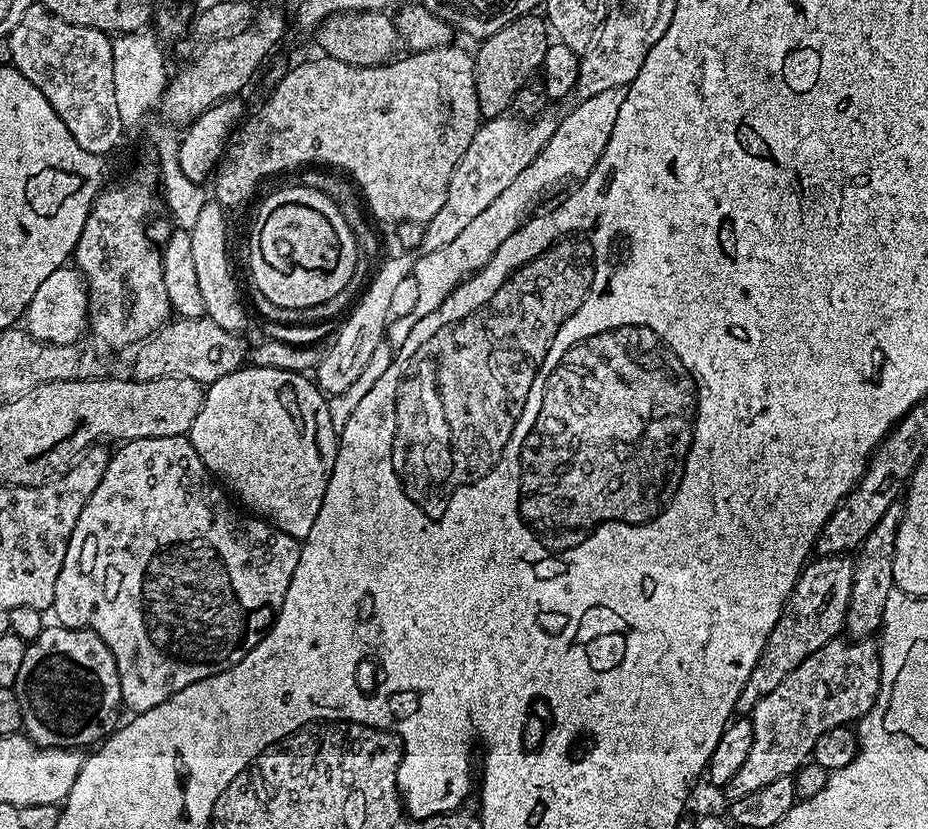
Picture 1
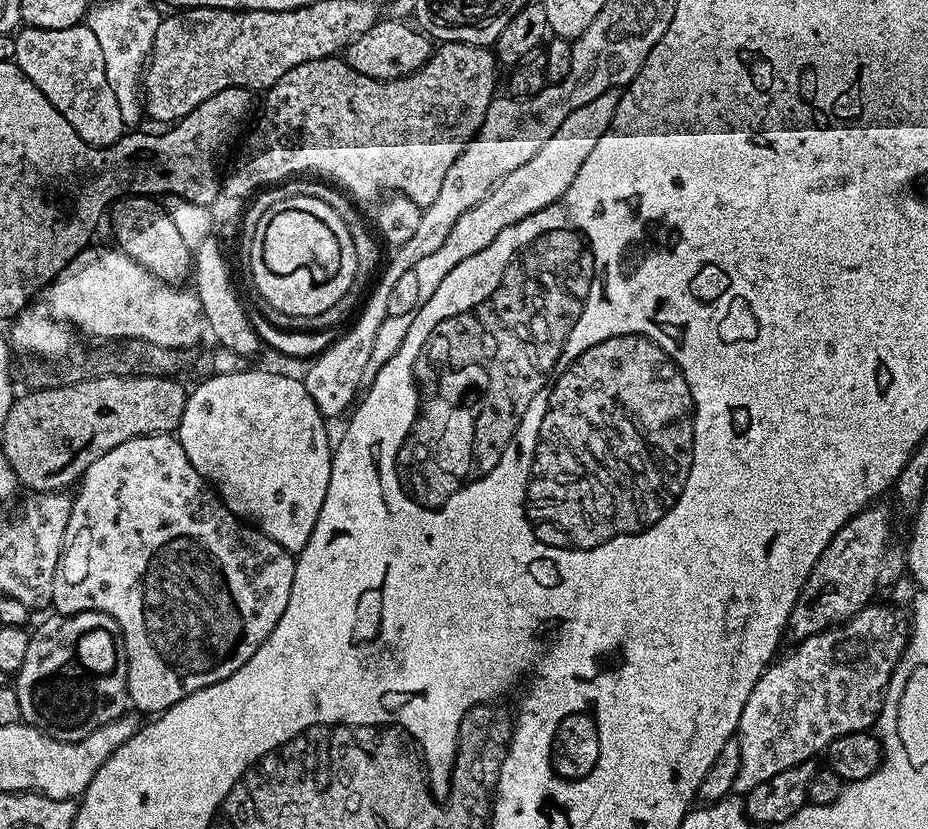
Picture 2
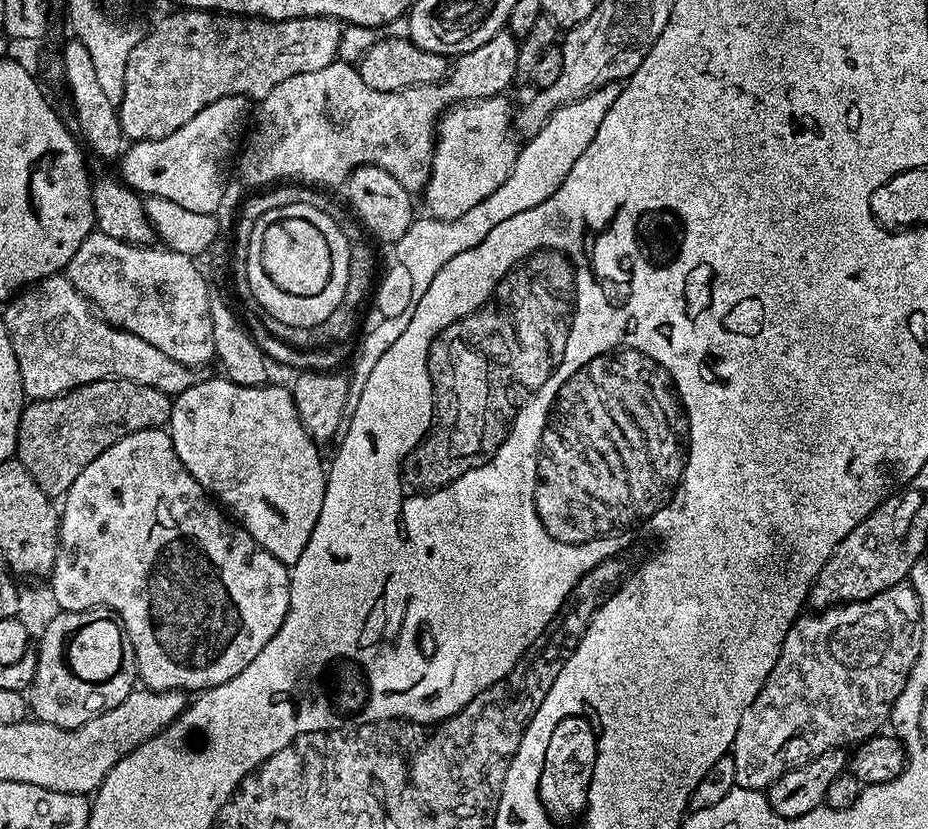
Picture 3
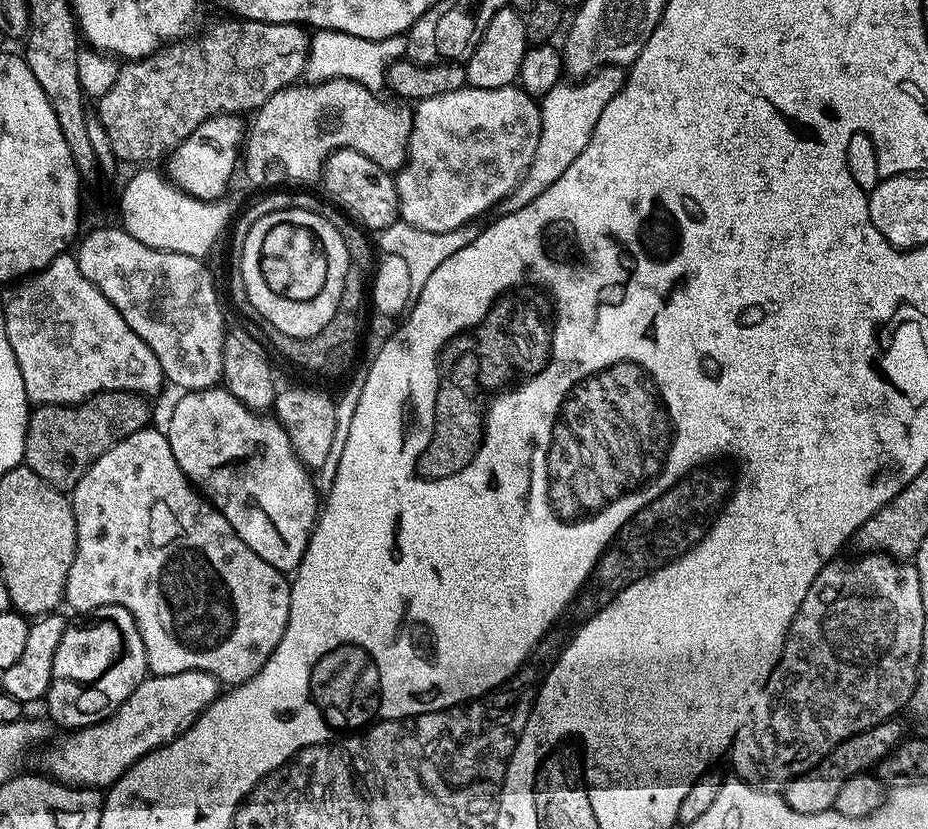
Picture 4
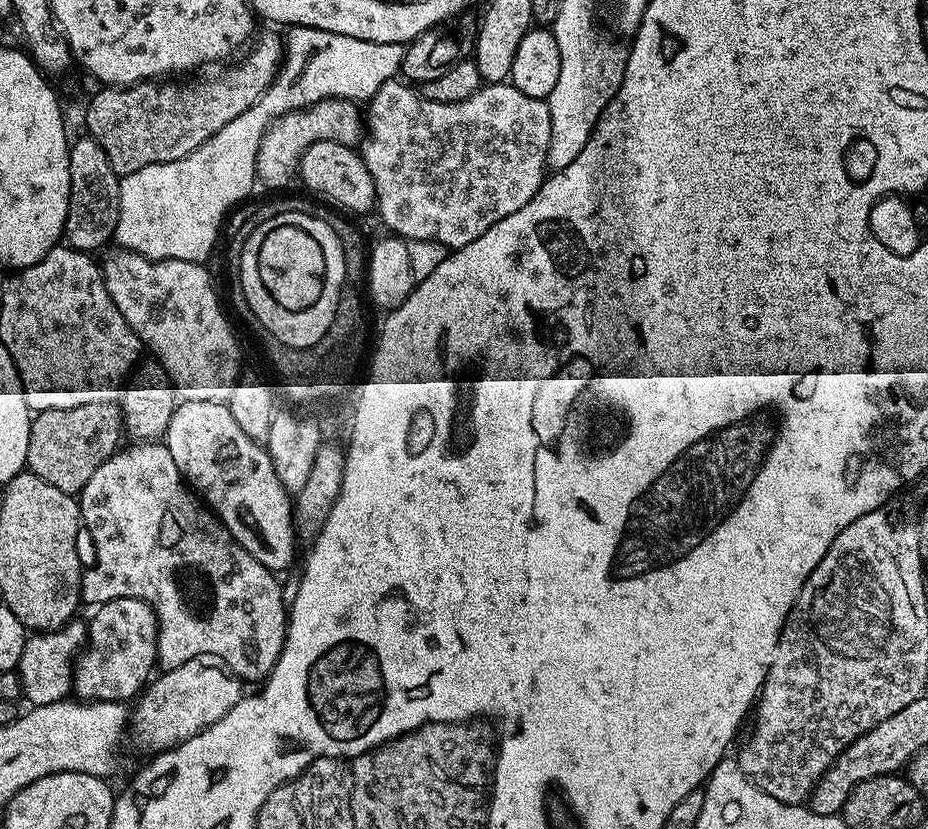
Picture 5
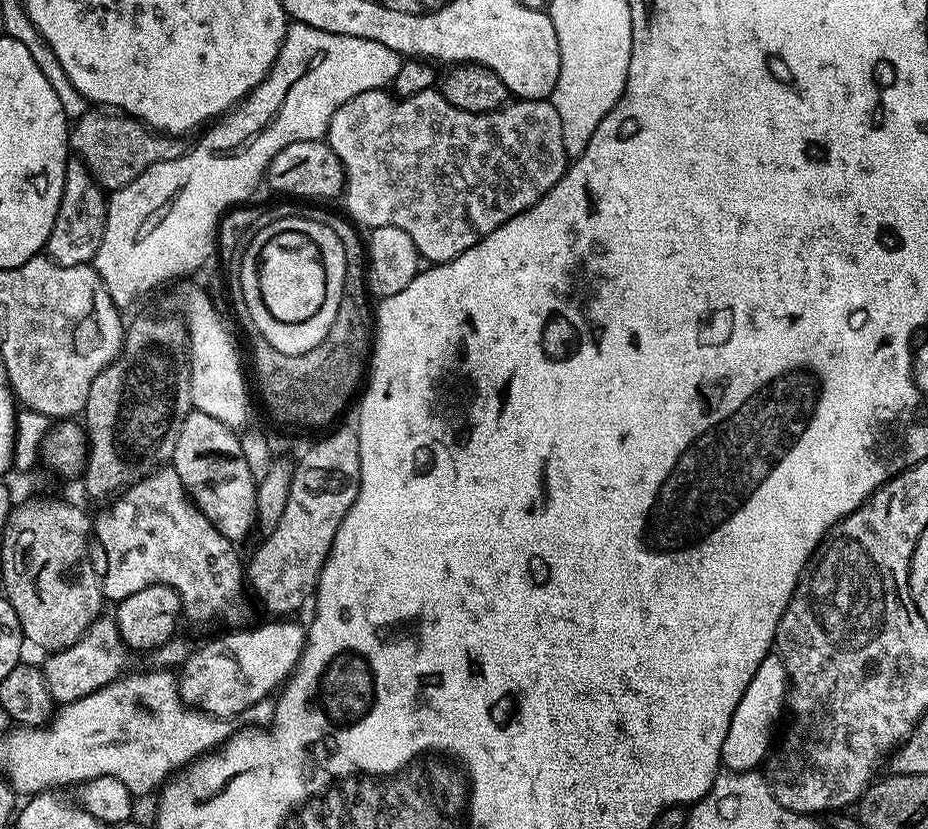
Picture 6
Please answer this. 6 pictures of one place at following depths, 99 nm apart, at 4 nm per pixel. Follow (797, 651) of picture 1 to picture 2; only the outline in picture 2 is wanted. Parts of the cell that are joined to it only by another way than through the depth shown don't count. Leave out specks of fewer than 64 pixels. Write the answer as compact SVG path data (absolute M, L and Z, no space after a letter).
M869 506L845 522L826 550L822 550L794 602L794 610L790 610L786 632L793 636L793 641L799 642L837 624L845 624L873 603L875 596L872 595L879 588L905 575L905 549L892 541L893 513L876 507L880 506Z

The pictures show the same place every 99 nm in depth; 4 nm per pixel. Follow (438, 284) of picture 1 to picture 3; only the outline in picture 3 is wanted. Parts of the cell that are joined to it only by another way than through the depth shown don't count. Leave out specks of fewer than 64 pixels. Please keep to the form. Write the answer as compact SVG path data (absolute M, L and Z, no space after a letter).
M619 83L607 84L576 104L567 104L554 110L546 126L542 126L538 134L527 137L526 143L516 156L514 170L510 170L510 178L506 178L506 182L498 186L498 190L494 190L490 198L482 198L478 206L466 210L466 214L462 214L460 218L445 221L413 219L410 230L406 230L406 234L402 234L402 238L394 245L394 260L395 263L406 266L410 279L414 281L416 293L424 292L426 286L434 282L434 274L438 274L438 270L442 270L442 266L446 266L450 258L462 254L462 250L478 246L478 242L482 242L482 238L486 238L486 234L490 234L494 226L506 222L506 218L514 218L514 214L522 214L522 210L538 206L538 202L546 202L546 198L550 198L550 194L554 194L554 190L558 190L562 182L566 182L566 174L570 174L574 162L582 158L586 146L594 142L598 126L602 126L606 113L610 106L614 106L620 90Z

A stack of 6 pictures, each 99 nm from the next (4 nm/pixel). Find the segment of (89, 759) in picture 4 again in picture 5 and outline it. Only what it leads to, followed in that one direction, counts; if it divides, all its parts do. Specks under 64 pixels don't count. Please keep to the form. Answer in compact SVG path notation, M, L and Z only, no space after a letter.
M203 659L191 660L177 668L161 671L161 676L157 675L143 689L140 705L130 716L130 732L136 735L142 747L149 748L149 753L167 752L183 740L197 736L241 700L241 681L223 667L211 668L208 664L211 663Z

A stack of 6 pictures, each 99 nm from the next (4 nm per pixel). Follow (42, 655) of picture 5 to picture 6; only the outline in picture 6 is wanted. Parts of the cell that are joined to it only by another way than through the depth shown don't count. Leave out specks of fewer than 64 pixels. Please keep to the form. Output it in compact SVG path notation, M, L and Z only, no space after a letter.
M108 614L101 615L100 619L90 625L88 632L77 644L60 652L51 653L47 657L48 661L42 664L46 686L53 701L63 706L86 698L108 684L116 683L125 671L123 668L128 664L128 655L130 649L125 644L124 636L118 630L115 619Z

